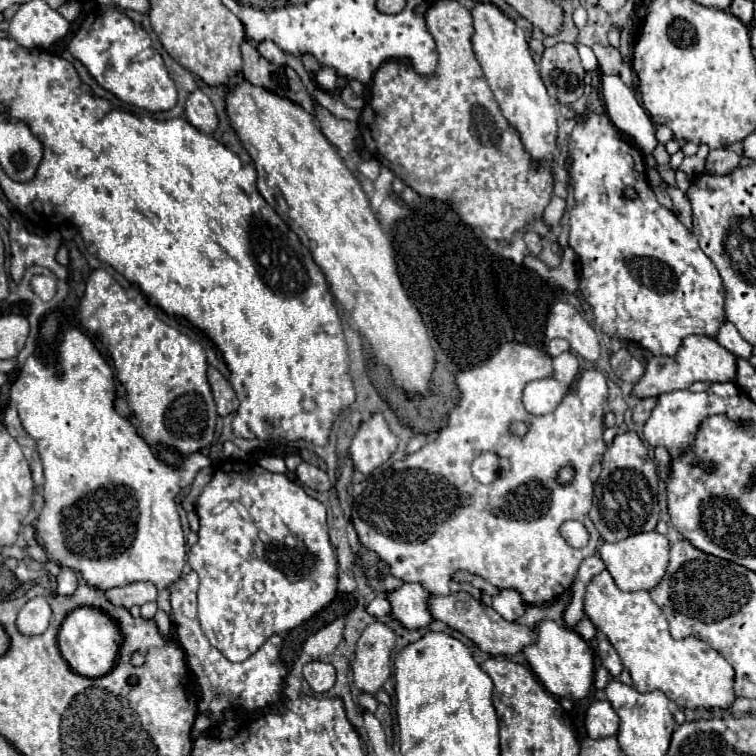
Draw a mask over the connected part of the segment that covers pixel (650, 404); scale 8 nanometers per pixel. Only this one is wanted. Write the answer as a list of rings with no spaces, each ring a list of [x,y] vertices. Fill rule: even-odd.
[[[642,398],[634,408],[632,408],[632,420],[634,424],[644,424],[650,416],[650,408],[654,408],[656,398]]]

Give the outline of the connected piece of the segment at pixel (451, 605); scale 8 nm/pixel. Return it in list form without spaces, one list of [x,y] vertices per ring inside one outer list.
[[[458,592],[458,594],[450,594],[450,596],[432,596],[430,610],[436,620],[448,624],[452,630],[458,630],[460,634],[470,638],[482,652],[486,652],[490,656],[514,656],[514,654],[522,652],[528,644],[536,642],[534,628],[502,620],[502,616],[498,616],[498,612],[488,608],[484,602],[474,600],[466,592]]]

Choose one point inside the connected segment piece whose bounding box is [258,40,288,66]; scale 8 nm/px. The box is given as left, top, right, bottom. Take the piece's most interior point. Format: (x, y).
(269, 50)

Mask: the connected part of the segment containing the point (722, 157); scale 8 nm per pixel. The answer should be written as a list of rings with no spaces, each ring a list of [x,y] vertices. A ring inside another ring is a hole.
[[[718,148],[718,150],[710,150],[710,154],[706,158],[704,172],[722,176],[722,174],[730,174],[738,164],[740,164],[740,156],[738,154],[734,154],[732,150]]]

